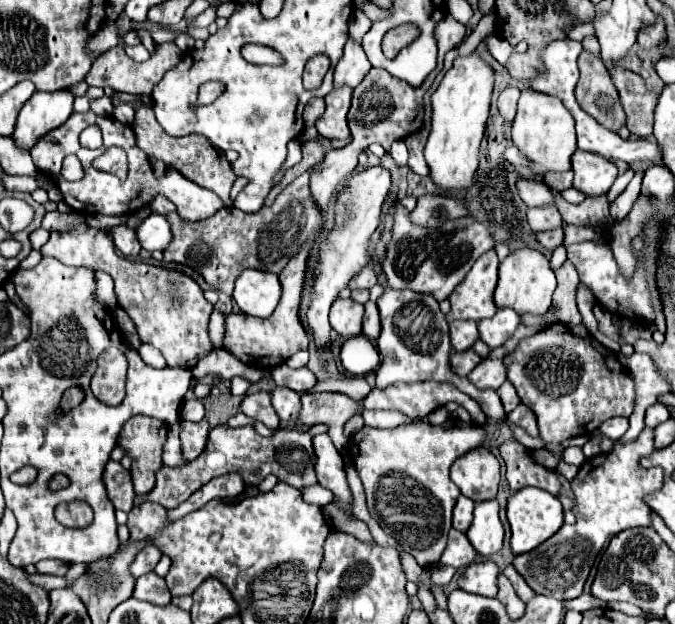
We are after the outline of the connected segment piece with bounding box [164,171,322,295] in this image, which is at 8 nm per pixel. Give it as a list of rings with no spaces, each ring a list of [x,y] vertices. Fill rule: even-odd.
[[[310,173],[296,177],[274,201],[272,207],[262,207],[256,213],[242,213],[240,209],[222,207],[212,217],[202,221],[186,221],[178,213],[168,213],[172,241],[164,251],[164,261],[178,261],[194,267],[214,289],[230,295],[234,281],[242,269],[252,267],[260,271],[280,273],[288,259],[310,239],[320,227],[322,217],[310,199]]]

